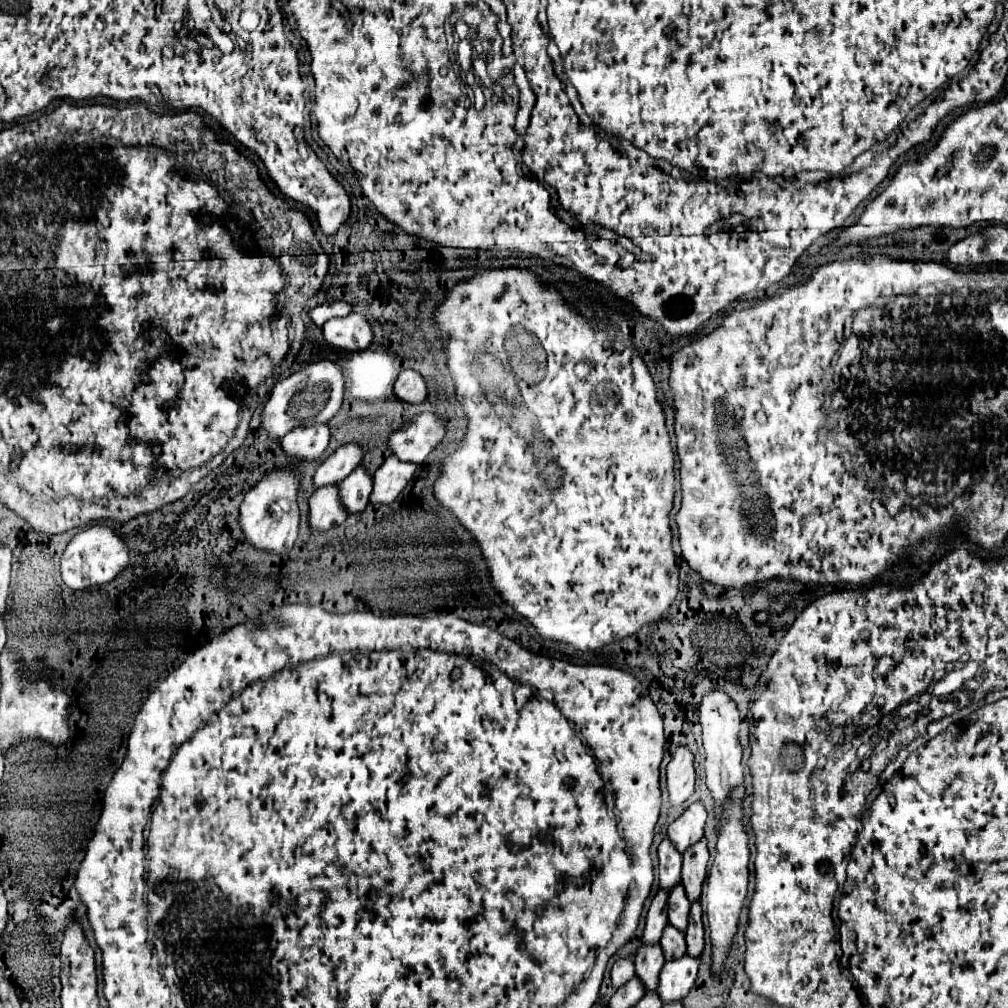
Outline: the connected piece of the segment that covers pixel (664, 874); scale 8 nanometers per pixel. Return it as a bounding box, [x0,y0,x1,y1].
[658,838,682,888]

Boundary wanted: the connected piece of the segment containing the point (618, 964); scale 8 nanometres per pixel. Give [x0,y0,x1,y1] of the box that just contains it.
[610,958,636,988]

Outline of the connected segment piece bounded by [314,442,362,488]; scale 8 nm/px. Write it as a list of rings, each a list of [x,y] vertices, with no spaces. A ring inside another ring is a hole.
[[[356,442],[342,444],[332,456],[328,456],[320,468],[314,474],[314,486],[326,486],[326,484],[338,484],[350,474],[358,464],[362,462],[362,446]]]

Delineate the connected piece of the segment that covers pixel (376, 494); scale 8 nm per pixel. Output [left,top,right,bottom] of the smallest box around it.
[370,456,418,504]

